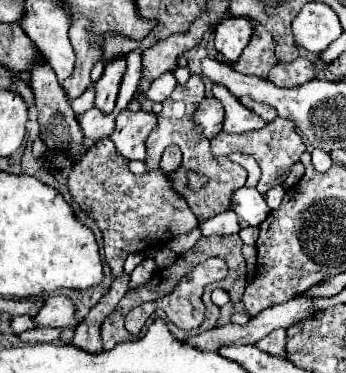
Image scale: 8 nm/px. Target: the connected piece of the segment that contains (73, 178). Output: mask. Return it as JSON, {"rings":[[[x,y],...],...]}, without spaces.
{"rings":[[[108,138],[92,144],[82,160],[72,166],[68,190],[80,208],[98,222],[104,236],[104,256],[114,276],[124,272],[124,260],[128,254],[148,250],[160,240],[168,242],[198,226],[198,218],[194,218],[186,200],[172,188],[172,180],[168,178],[170,172],[176,170],[170,168],[170,162],[162,162],[158,164],[158,170],[134,176],[128,170],[128,160],[118,154],[116,146]]]}

